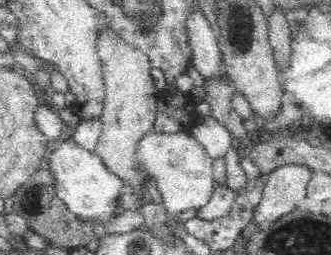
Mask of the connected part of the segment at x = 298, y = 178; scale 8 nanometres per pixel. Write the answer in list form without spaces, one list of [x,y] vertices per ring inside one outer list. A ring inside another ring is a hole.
[[[288,163],[269,173],[253,223],[261,229],[307,203],[307,185],[314,171],[308,165]]]

